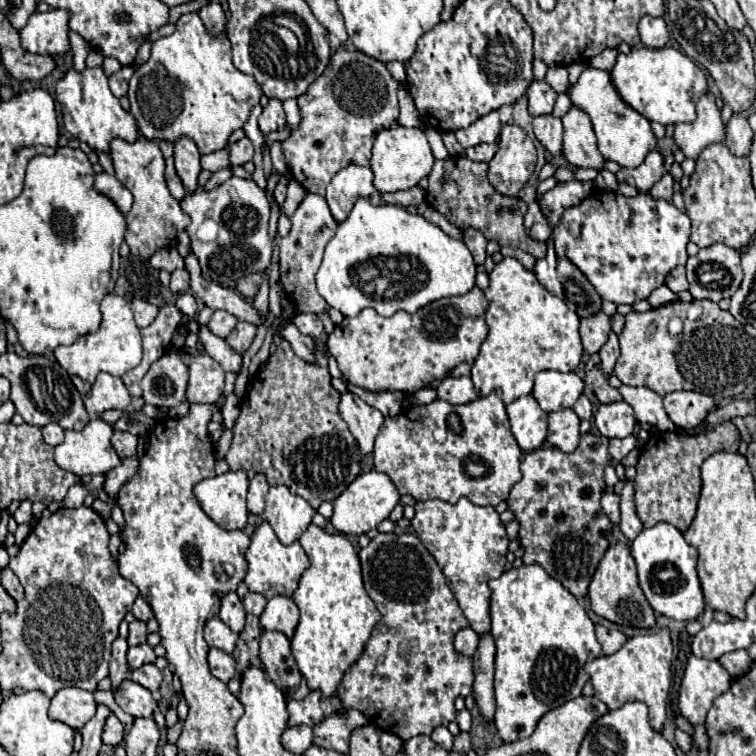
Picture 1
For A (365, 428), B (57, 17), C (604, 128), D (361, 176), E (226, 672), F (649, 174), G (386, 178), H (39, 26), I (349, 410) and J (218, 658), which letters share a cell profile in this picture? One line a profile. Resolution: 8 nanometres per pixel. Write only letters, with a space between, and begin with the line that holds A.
A I
B H
C
D
E J
F
G

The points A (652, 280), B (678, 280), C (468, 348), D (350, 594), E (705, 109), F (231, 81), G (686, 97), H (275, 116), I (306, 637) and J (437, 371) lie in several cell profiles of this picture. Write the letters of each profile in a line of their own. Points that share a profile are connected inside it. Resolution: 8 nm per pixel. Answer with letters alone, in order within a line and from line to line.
A
B
C J
D I
E
F
G
H

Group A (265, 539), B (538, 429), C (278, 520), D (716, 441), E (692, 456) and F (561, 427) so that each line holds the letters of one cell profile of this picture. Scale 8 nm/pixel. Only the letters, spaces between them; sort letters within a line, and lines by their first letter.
A
B
C
D E
F

